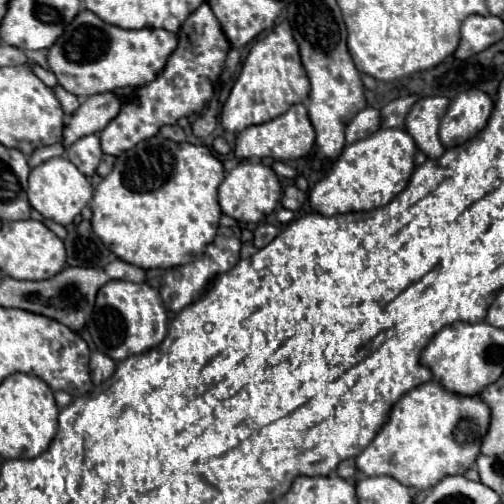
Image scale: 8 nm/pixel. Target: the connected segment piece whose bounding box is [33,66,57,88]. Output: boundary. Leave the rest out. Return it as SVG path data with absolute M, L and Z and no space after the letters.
M33 66L33 72L35 72L35 76L39 76L39 80L43 80L43 84L47 84L49 88L55 88L55 86L57 86L57 78L55 78L55 74L53 74L51 70L45 70L45 68L41 68L41 66Z

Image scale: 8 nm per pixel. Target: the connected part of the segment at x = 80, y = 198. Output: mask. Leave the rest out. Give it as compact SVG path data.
M51 158L45 164L31 170L27 196L29 196L29 204L47 220L69 226L73 218L89 204L93 196L93 186L67 158Z

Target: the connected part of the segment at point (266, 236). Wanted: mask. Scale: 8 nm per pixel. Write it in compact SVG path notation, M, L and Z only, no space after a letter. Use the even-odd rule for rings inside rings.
M259 224L255 228L255 240L253 240L253 244L257 248L265 248L277 234L279 234L277 226L273 226L273 224Z

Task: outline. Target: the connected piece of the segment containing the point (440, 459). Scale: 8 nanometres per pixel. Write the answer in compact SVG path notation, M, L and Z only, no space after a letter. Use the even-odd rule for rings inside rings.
M429 380L407 392L391 408L373 442L355 458L365 476L391 476L403 486L433 488L449 474L465 474L489 430L489 408L479 396L455 396Z

